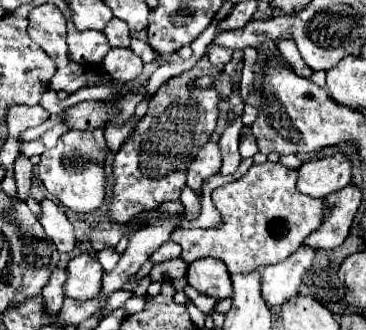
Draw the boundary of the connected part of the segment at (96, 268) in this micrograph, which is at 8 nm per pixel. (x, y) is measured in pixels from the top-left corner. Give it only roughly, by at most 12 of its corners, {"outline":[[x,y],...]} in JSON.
{"outline":[[95,255],[73,257],[67,265],[65,295],[93,299],[103,267]]}

